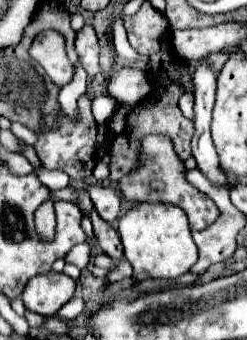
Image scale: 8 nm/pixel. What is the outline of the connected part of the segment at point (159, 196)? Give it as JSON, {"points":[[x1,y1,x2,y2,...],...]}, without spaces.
{"points":[[147,135,141,145,143,145,141,169,133,171,131,175,127,175,119,181,121,193,131,203,151,201,151,203,173,203,173,205,181,207,189,217,191,231,201,231,201,229,209,227,211,223,215,223,217,217,221,215,217,205,185,179,187,169,185,169,183,161,177,157,177,153,173,149,173,141,165,135]]}

